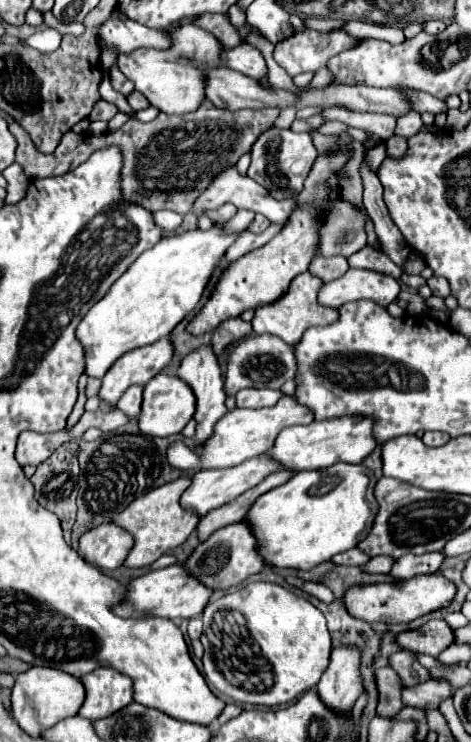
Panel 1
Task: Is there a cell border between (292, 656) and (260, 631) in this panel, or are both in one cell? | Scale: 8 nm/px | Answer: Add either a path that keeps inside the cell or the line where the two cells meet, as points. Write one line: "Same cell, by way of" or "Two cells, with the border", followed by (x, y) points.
Same cell, by way of (278, 640)

